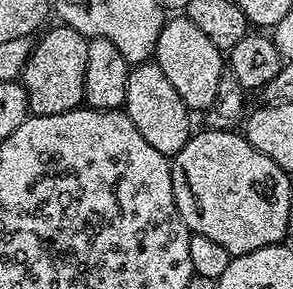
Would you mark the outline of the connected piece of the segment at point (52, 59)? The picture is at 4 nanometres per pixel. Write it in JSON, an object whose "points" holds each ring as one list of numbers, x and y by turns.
{"points":[[57,23,54,29,48,29,36,38,23,74,23,84,29,96,29,111,34,117,63,115,78,108,85,99,87,47,90,38,64,23]]}

